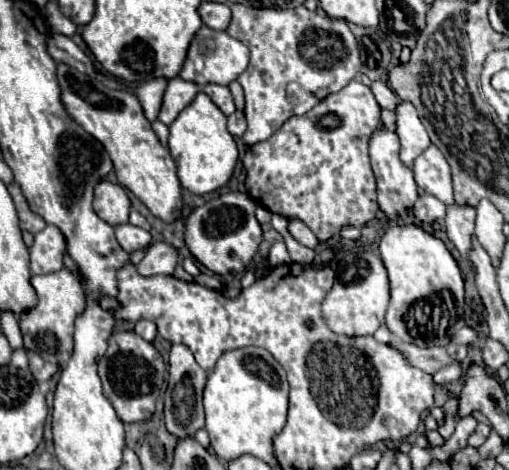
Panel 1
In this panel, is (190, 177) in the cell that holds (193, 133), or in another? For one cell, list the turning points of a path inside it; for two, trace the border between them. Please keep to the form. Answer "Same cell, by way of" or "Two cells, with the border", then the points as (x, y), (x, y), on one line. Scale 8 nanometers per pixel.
Same cell, by way of (194, 155)

